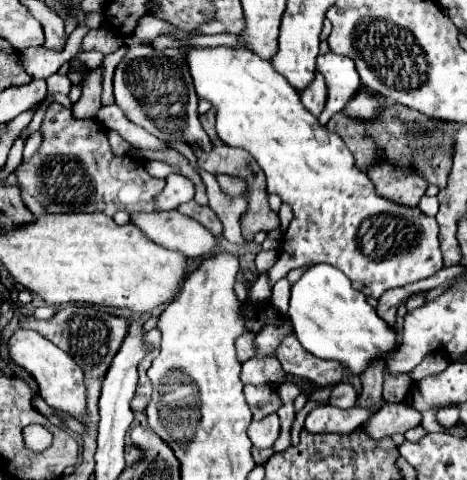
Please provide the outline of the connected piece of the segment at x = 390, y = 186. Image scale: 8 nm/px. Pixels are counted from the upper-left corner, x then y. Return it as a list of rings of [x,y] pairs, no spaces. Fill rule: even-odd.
[[[390,162],[372,166],[372,170],[368,170],[368,176],[380,196],[404,206],[418,206],[418,200],[428,188],[428,182],[424,182],[424,178],[418,178],[418,174],[412,174],[412,170],[394,168]]]

